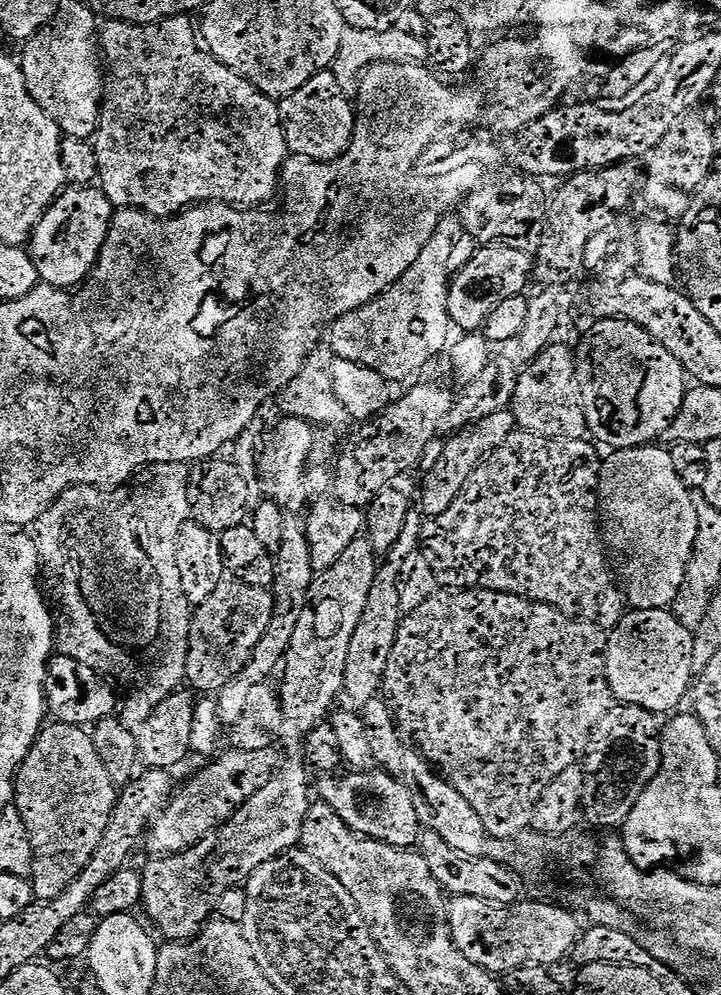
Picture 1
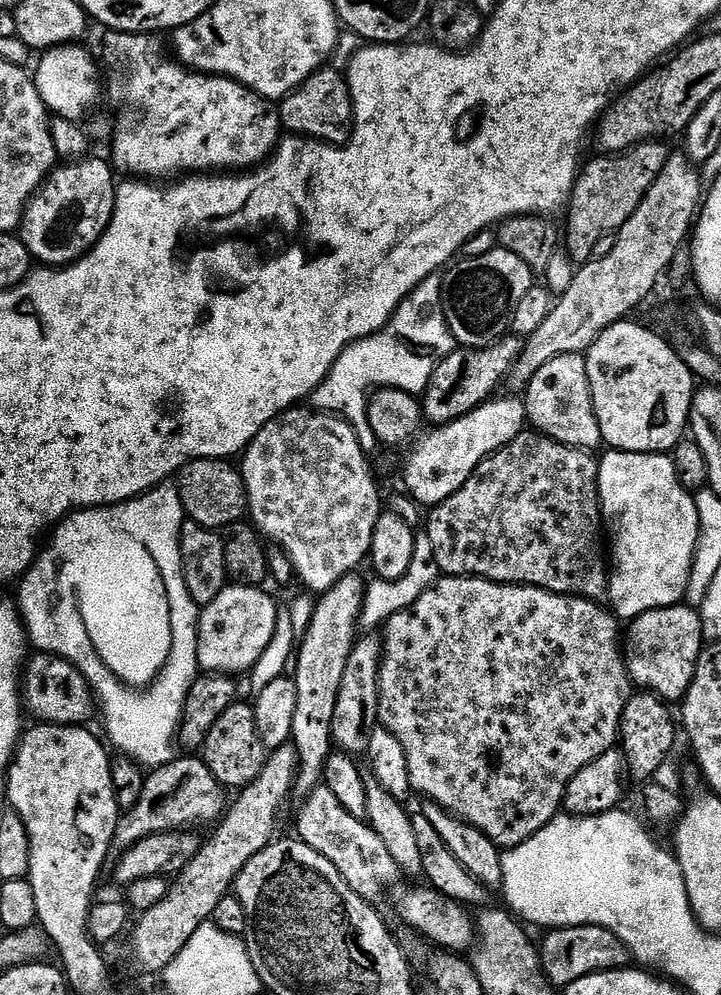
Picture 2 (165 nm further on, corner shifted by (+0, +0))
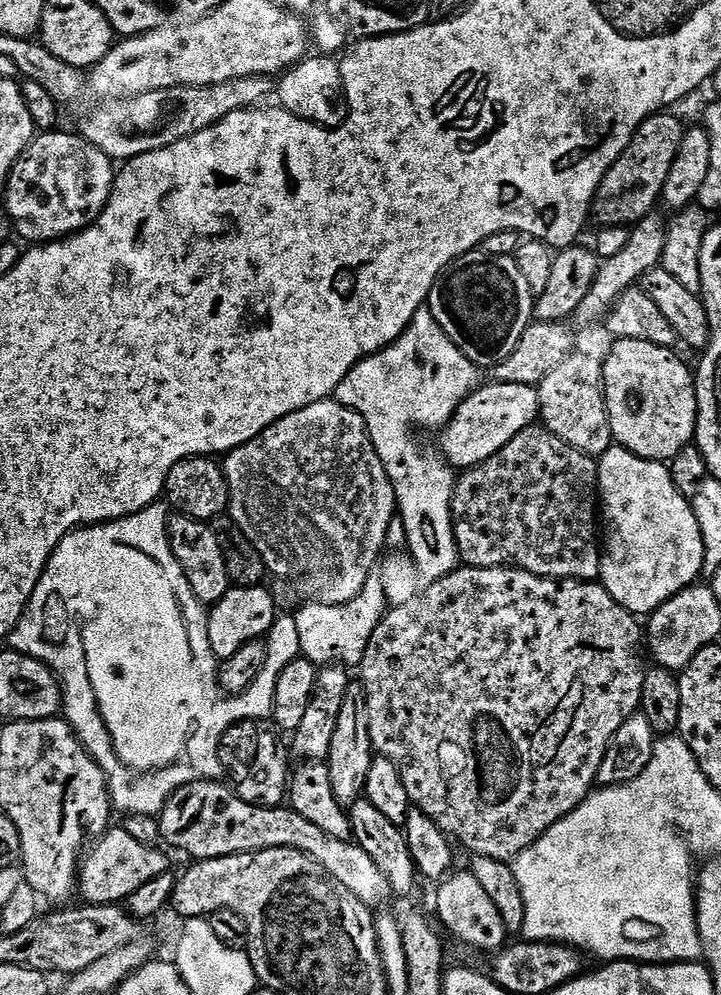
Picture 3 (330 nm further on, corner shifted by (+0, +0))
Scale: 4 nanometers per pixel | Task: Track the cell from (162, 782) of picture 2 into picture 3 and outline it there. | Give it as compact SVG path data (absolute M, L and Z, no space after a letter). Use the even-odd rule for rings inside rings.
M215 780L192 781L178 789L159 812L158 825L161 841L165 845L168 843L169 849L189 852L197 861L207 862L271 848L293 848L322 866L322 870L326 870L334 882L346 886L358 902L376 908L382 900L384 878L360 844L326 834L326 830L318 830L314 822L306 822L306 818L291 806L263 808L242 802L242 798L232 793L231 787Z

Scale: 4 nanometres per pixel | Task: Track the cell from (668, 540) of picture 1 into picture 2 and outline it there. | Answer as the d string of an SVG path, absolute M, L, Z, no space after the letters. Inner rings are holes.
M615 450L605 453L598 463L600 515L607 539L612 539L606 600L621 621L631 622L650 610L683 601L700 523L696 497L678 482L671 455Z

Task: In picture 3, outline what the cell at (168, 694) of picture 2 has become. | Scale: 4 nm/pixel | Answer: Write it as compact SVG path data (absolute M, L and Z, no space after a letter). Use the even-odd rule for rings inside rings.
M56 602L49 607L48 612L40 620L40 630L36 630L34 650L26 650L23 655L42 661L57 676L61 683L63 719L71 725L76 740L87 750L88 756L102 769L107 782L108 796L111 797L113 807L117 811L122 810L127 815L155 817L164 808L169 797L182 786L192 781L215 780L218 782L225 777L224 767L218 758L218 746L224 732L214 734L203 728L193 733L189 743L186 754L188 759L190 758L191 766L184 766L184 763L177 762L157 772L136 775L131 769L125 767L113 750L112 736L108 732L104 719L101 718L97 698L87 674L80 636L80 620L72 616L70 606Z

